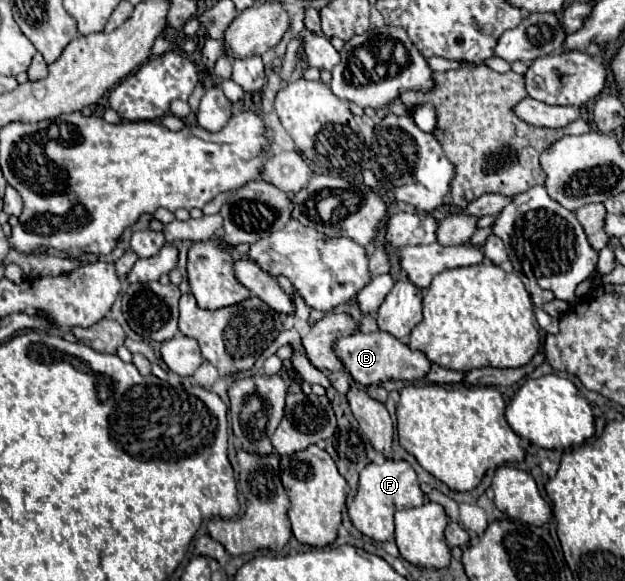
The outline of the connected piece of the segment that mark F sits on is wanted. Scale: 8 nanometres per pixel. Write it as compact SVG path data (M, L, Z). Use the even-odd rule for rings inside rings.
M387 459L383 465L369 463L369 467L359 473L359 489L349 505L349 517L363 535L375 541L391 541L395 507L419 507L423 505L423 497L425 495L419 489L417 475L407 461Z

